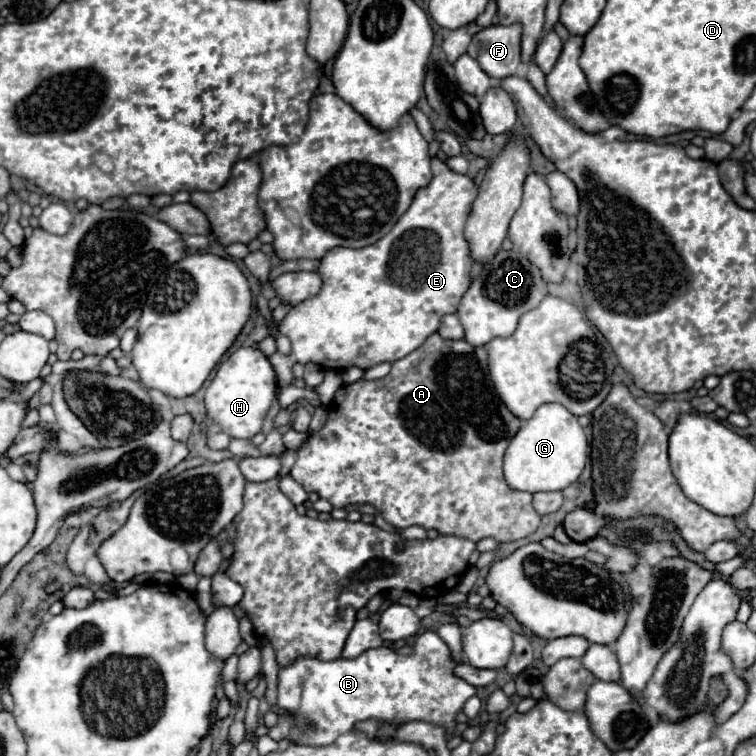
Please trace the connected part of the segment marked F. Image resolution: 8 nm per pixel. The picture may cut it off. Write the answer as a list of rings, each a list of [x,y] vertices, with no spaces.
[[[490,25],[478,31],[468,47],[468,55],[478,59],[478,65],[492,79],[506,79],[516,75],[520,65],[520,33],[522,27]]]

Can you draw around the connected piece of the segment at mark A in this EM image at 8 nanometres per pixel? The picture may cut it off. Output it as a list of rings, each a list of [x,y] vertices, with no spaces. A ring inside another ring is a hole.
[[[442,339],[442,347],[438,347],[438,351],[430,351],[430,355],[426,355],[426,359],[422,359],[422,363],[414,363],[414,367],[410,367],[410,371],[402,371],[402,375],[386,375],[384,379],[376,379],[376,381],[360,379],[356,383],[340,387],[334,397],[334,409],[330,409],[330,413],[328,413],[326,425],[318,433],[310,435],[306,439],[306,443],[298,449],[298,459],[294,463],[294,467],[290,469],[290,475],[306,489],[306,493],[318,493],[332,507],[346,507],[346,505],[358,505],[358,503],[374,505],[374,509],[386,519],[386,523],[390,523],[398,531],[412,527],[412,525],[420,525],[424,529],[436,529],[442,535],[458,535],[458,537],[466,537],[472,541],[480,541],[484,537],[494,537],[500,543],[508,543],[514,539],[528,537],[540,525],[540,515],[532,507],[532,493],[510,489],[508,483],[504,481],[504,473],[502,473],[504,451],[506,451],[510,439],[518,433],[520,425],[522,425],[522,421],[508,411],[508,407],[500,401],[500,397],[496,397],[494,383],[488,373],[486,349],[474,347],[474,345],[466,343],[464,339],[458,339],[458,341]]]

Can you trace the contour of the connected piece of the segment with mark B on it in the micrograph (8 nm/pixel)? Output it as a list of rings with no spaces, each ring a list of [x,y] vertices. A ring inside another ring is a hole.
[[[426,631],[418,635],[414,643],[412,655],[398,655],[388,647],[368,649],[354,659],[334,659],[334,661],[320,661],[314,657],[296,657],[292,665],[280,667],[278,671],[278,691],[276,691],[276,705],[286,709],[288,713],[280,717],[278,725],[270,729],[270,737],[280,741],[288,737],[300,745],[330,745],[336,741],[340,733],[354,731],[354,723],[366,719],[380,719],[392,725],[408,723],[408,721],[430,721],[438,723],[444,729],[452,731],[456,727],[456,713],[462,711],[464,703],[476,693],[476,687],[468,685],[466,681],[458,679],[452,673],[456,663],[450,659],[448,645],[438,637],[434,631]]]

